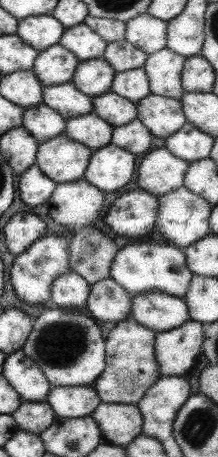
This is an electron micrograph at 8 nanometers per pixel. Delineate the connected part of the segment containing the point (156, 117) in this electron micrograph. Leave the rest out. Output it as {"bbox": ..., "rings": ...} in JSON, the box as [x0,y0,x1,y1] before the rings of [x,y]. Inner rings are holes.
{"bbox":[136,94,187,139],"rings":[[[148,94],[137,102],[136,119],[154,138],[165,139],[187,122],[178,100]]]}

